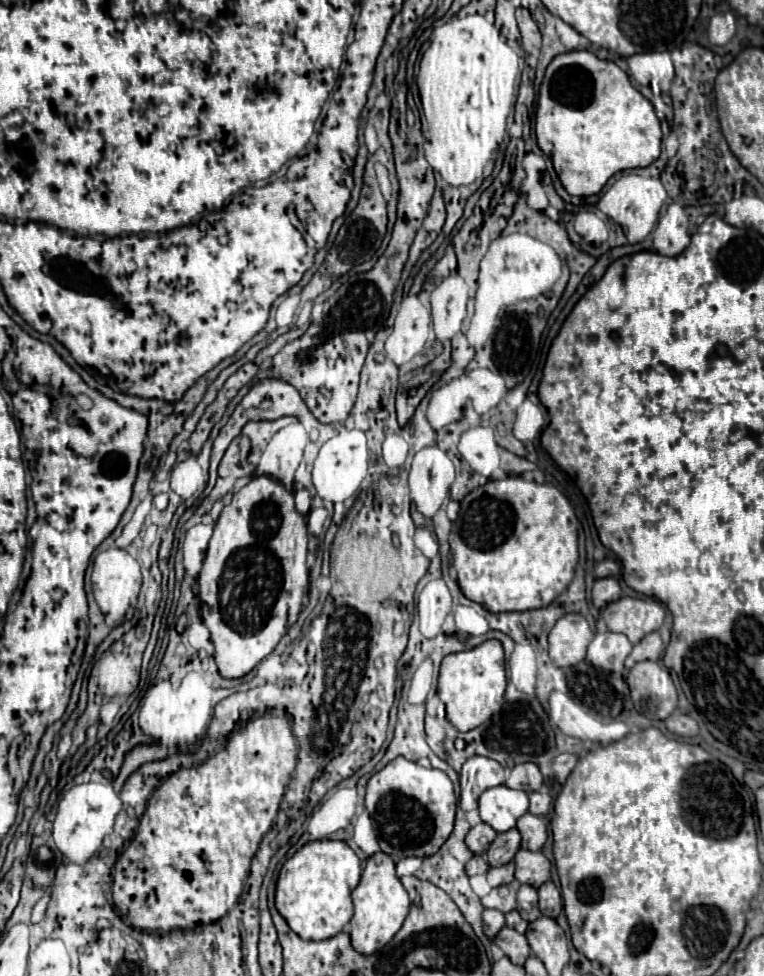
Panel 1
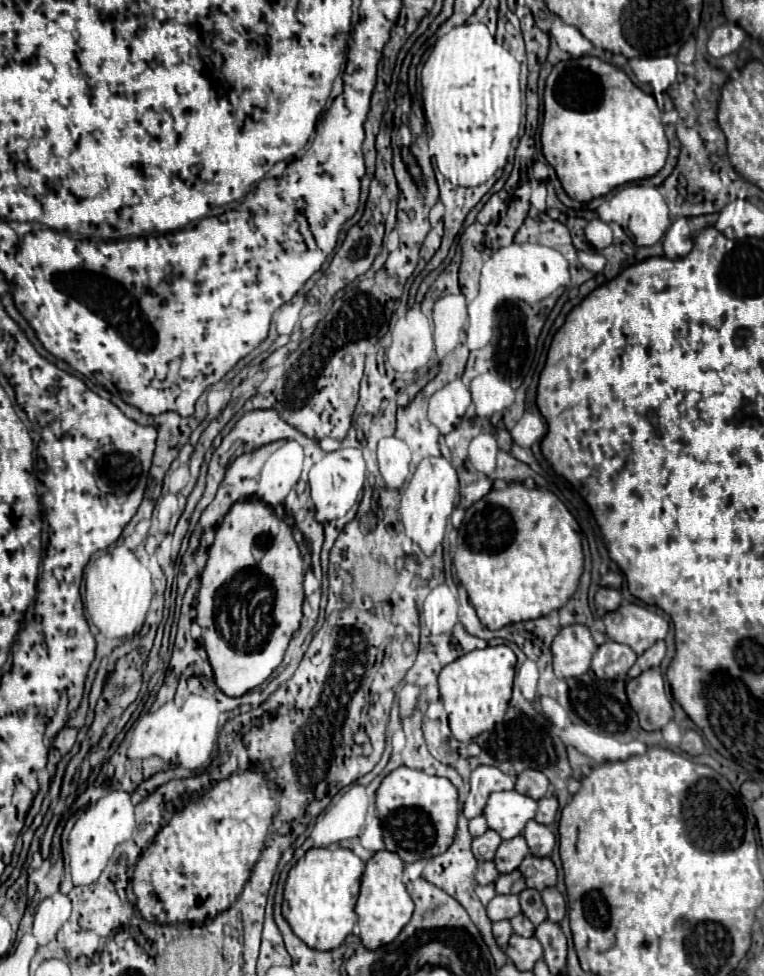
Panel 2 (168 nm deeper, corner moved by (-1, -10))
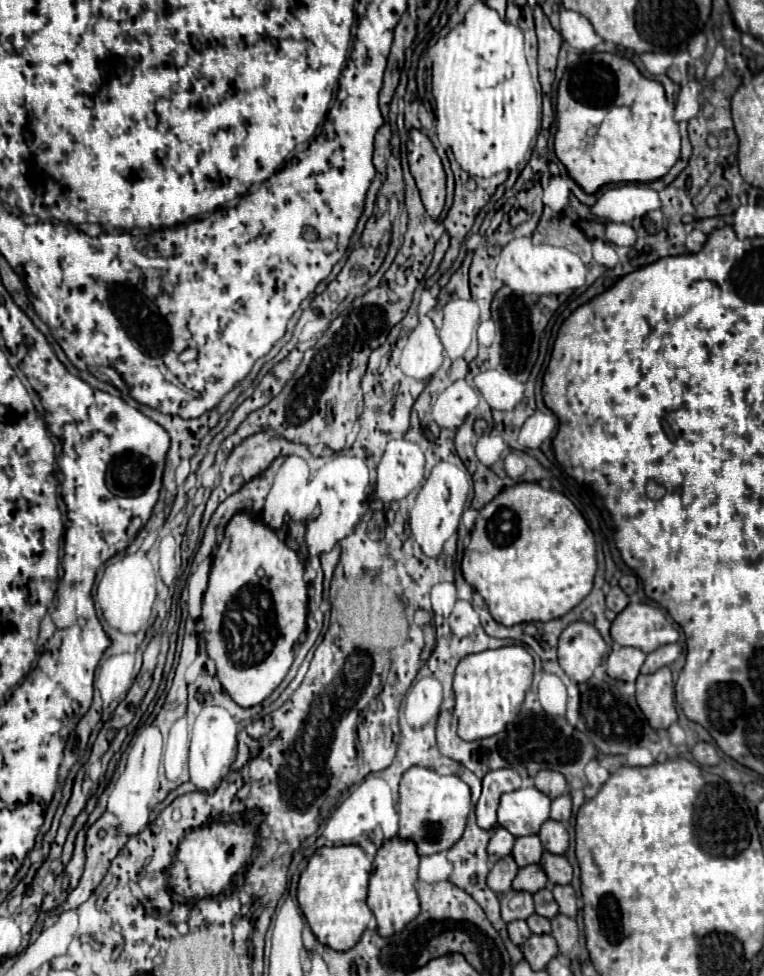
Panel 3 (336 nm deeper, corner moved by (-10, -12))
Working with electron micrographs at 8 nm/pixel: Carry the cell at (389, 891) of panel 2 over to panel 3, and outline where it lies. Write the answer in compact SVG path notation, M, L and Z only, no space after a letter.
M398 835L384 841L374 857L374 869L370 873L370 889L368 889L368 907L378 921L378 931L384 937L400 933L418 913L418 893L416 893L416 879L418 879L418 863L420 857L416 853L416 843L402 841Z

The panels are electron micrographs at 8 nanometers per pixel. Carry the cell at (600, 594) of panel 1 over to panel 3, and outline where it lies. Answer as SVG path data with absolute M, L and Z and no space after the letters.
M616 585L616 587L610 587L610 591L608 591L608 595L606 595L606 605L608 605L608 609L610 611L614 611L614 613L620 613L626 605L628 605L628 595Z

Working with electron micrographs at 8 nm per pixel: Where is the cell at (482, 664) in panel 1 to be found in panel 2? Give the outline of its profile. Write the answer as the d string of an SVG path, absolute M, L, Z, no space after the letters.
M497 645L481 651L471 651L441 669L441 701L449 715L451 733L457 741L471 741L477 735L491 731L503 719L511 699L515 663L515 653L507 645Z

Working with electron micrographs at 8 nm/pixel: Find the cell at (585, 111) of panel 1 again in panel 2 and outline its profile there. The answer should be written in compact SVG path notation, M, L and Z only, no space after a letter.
M589 55L557 63L547 77L547 87L543 93L541 147L565 193L579 203L607 195L619 185L653 177L663 169L669 151L669 143L663 133L661 111L655 99L643 93L621 69Z

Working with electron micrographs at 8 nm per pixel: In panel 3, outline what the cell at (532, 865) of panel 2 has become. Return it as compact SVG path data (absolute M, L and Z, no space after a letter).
M544 851L540 865L544 867L550 883L566 885L572 881L572 865L568 863L568 859L564 855L552 855L552 853Z

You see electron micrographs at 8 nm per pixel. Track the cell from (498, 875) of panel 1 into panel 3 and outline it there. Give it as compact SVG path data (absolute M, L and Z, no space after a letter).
M528 865L522 867L512 883L512 889L516 891L528 891L528 893L536 893L540 889L544 889L548 885L548 877L544 873L544 869L540 865Z

